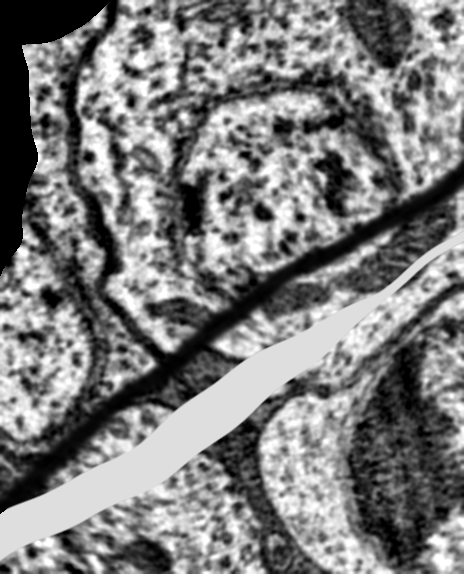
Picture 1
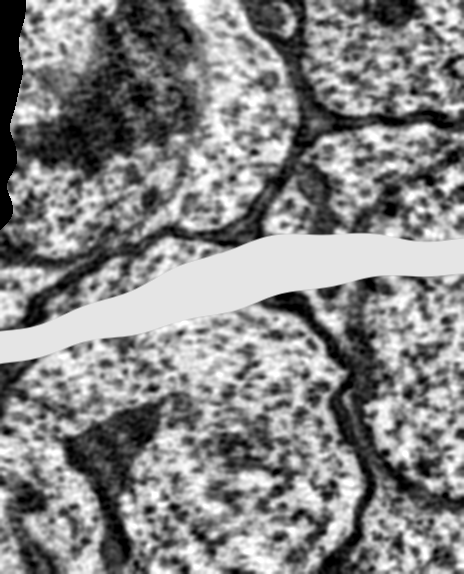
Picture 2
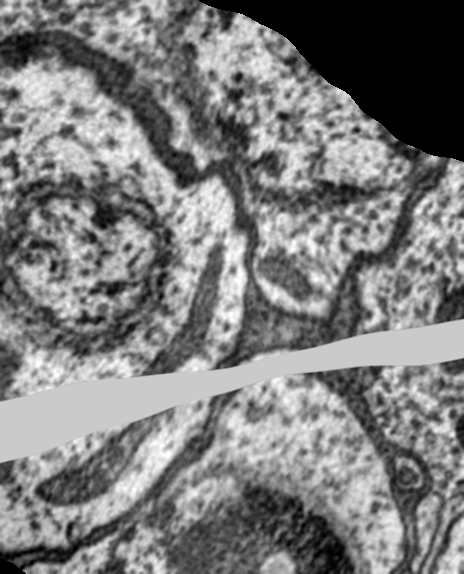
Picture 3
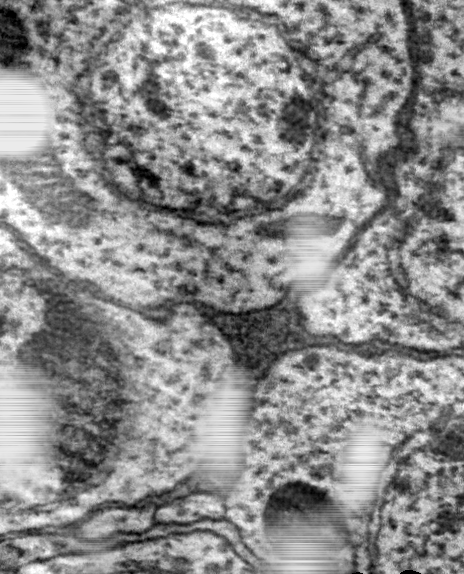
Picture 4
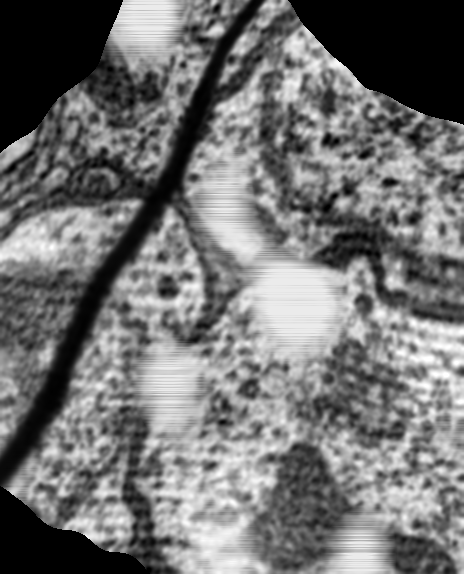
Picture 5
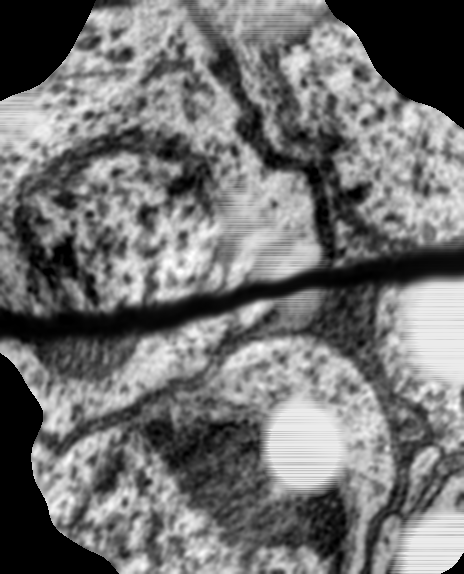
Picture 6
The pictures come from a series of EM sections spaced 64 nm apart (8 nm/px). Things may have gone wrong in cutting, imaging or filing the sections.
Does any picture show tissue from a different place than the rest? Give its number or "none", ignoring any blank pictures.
none

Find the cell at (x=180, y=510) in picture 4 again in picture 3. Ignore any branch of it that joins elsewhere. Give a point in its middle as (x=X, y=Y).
(x=427, y=509)

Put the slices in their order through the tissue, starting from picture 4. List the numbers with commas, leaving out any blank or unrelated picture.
4, 1, 6, 3, 5, 2

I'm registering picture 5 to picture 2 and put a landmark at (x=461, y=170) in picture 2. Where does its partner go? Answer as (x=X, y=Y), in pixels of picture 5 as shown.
(x=277, y=85)

